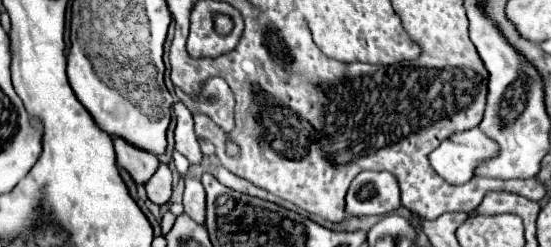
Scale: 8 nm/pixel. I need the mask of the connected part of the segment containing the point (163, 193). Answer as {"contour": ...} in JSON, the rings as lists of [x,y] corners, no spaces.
{"contour":[[[161,163],[161,167],[157,169],[157,175],[153,175],[153,179],[149,179],[149,183],[145,185],[147,197],[149,201],[153,201],[155,205],[167,205],[171,199],[171,171],[165,163]]]}

